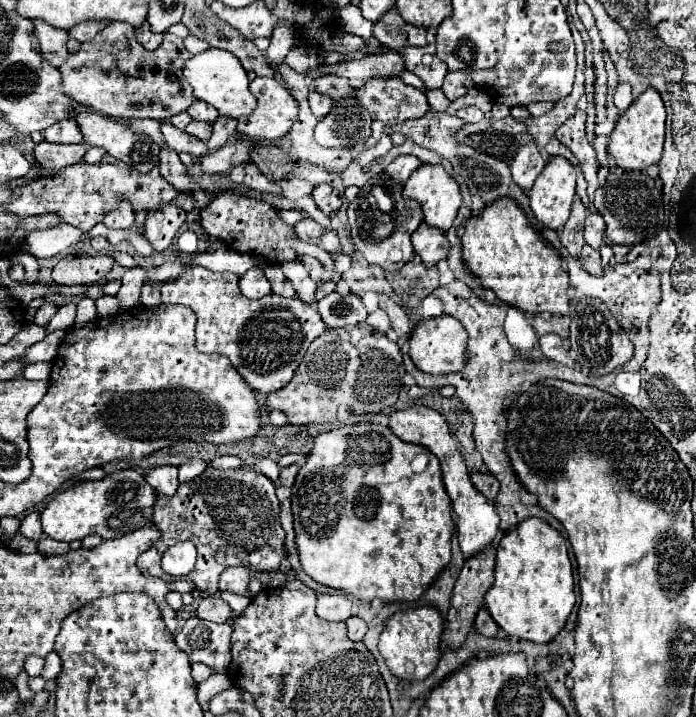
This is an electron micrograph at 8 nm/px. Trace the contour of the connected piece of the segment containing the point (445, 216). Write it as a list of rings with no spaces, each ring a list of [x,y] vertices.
[[[419,166],[403,186],[403,196],[421,202],[425,224],[449,230],[461,208],[459,184],[443,166]]]

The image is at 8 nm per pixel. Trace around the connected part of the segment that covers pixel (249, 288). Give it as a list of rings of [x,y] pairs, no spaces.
[[[253,266],[249,268],[241,280],[239,280],[239,288],[241,292],[247,296],[247,298],[261,298],[265,294],[271,294],[271,286],[269,286],[269,280],[265,278],[263,270],[259,266]]]

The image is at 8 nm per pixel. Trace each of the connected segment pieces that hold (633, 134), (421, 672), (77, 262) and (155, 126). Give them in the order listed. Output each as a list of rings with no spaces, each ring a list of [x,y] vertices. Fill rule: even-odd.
[[[647,88],[621,118],[617,120],[609,136],[609,154],[615,158],[615,164],[625,170],[645,170],[651,164],[657,164],[663,154],[663,136],[665,136],[665,104],[661,94],[655,88]]]
[[[419,606],[395,612],[387,620],[385,630],[381,632],[379,638],[379,652],[385,658],[385,664],[389,666],[391,674],[405,682],[427,678],[435,670],[437,660],[441,656],[439,650],[441,632],[443,632],[443,616],[435,606]]]
[[[105,254],[97,256],[65,256],[53,268],[53,280],[57,284],[93,284],[107,276],[115,260]]]
[[[125,120],[125,124],[141,130],[141,132],[147,132],[157,144],[163,144],[163,134],[159,130],[159,120]]]

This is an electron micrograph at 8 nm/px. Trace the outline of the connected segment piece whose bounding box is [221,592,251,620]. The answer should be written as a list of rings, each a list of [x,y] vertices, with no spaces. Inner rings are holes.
[[[223,592],[223,594],[221,594],[221,598],[231,606],[231,610],[233,610],[233,620],[235,620],[235,618],[239,618],[239,616],[245,612],[245,608],[249,606],[249,602],[251,602],[251,600],[247,600],[245,596],[229,594],[229,592]]]

